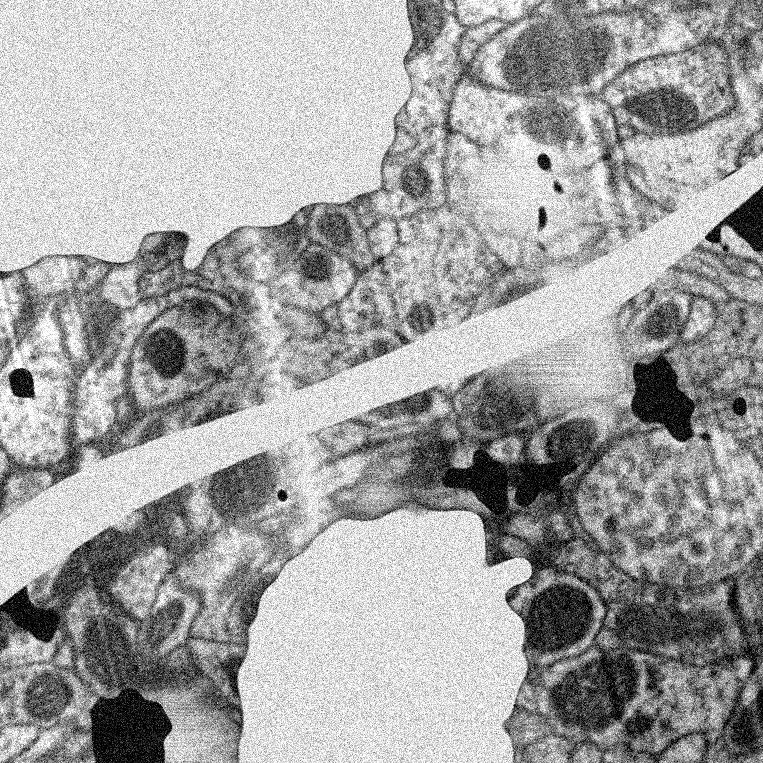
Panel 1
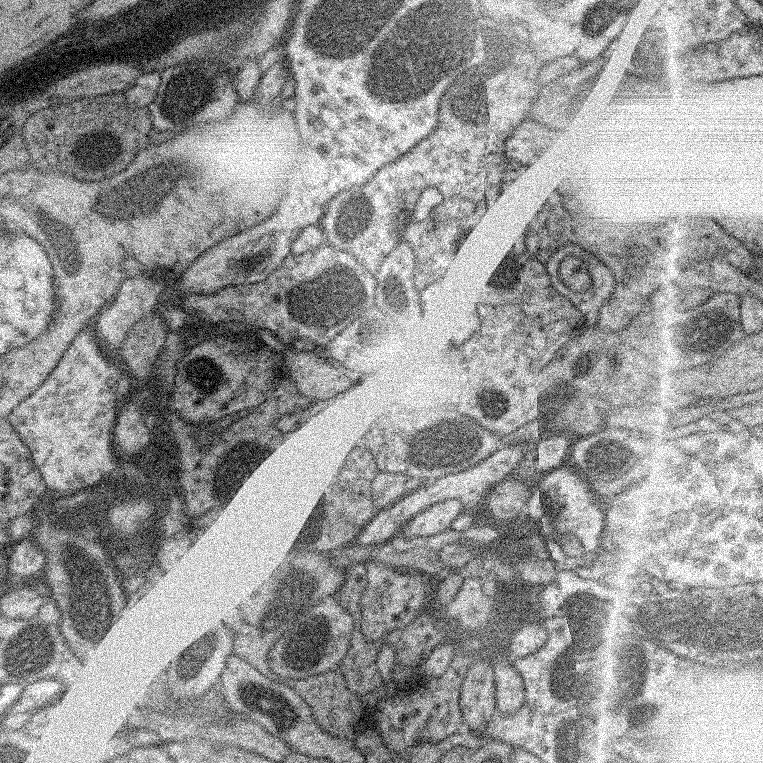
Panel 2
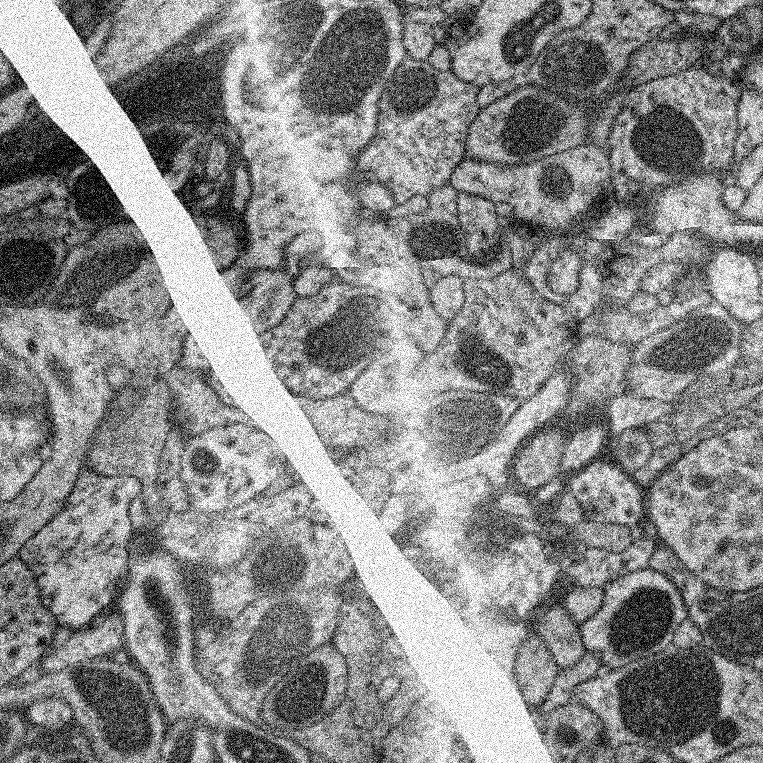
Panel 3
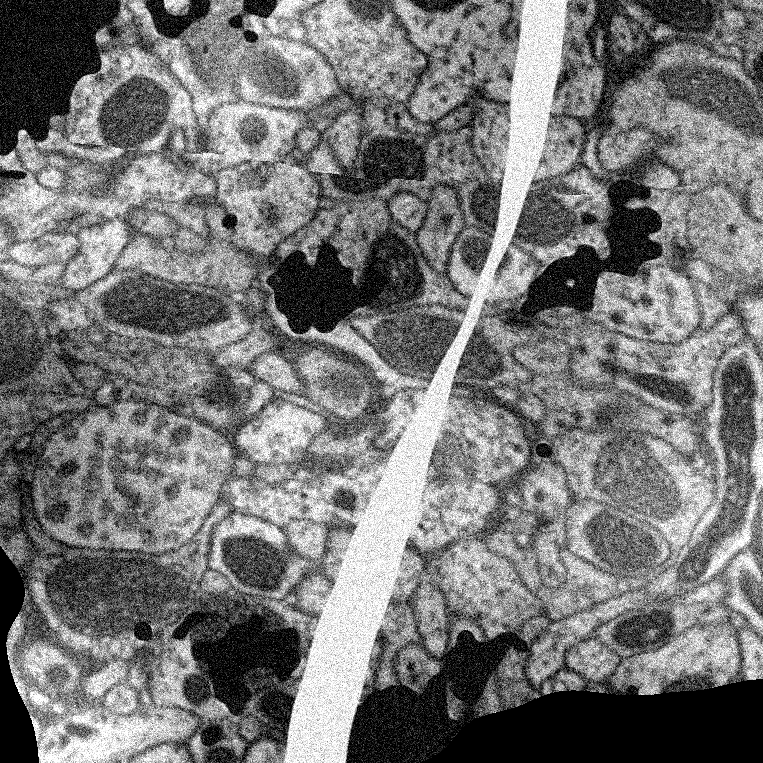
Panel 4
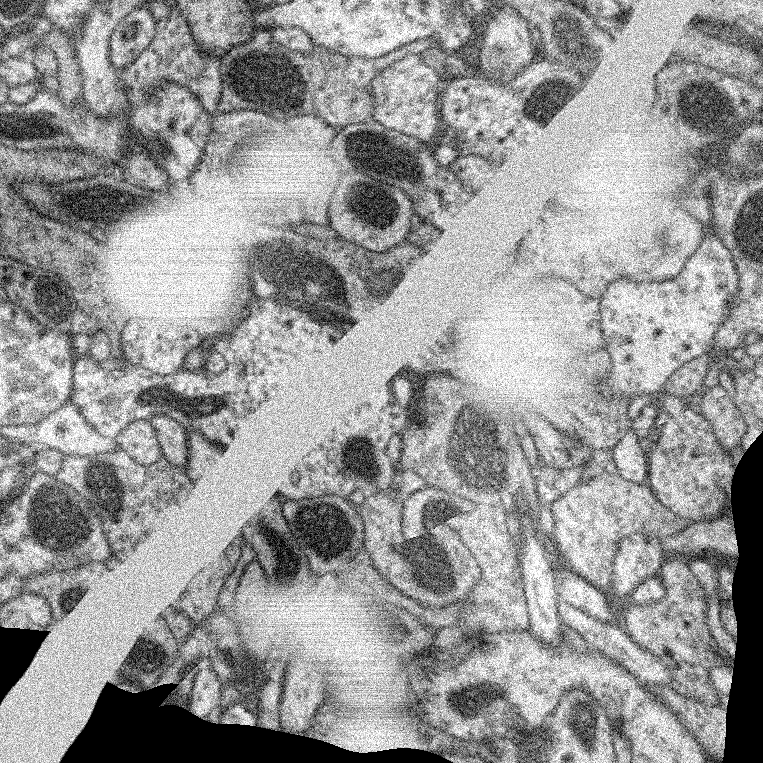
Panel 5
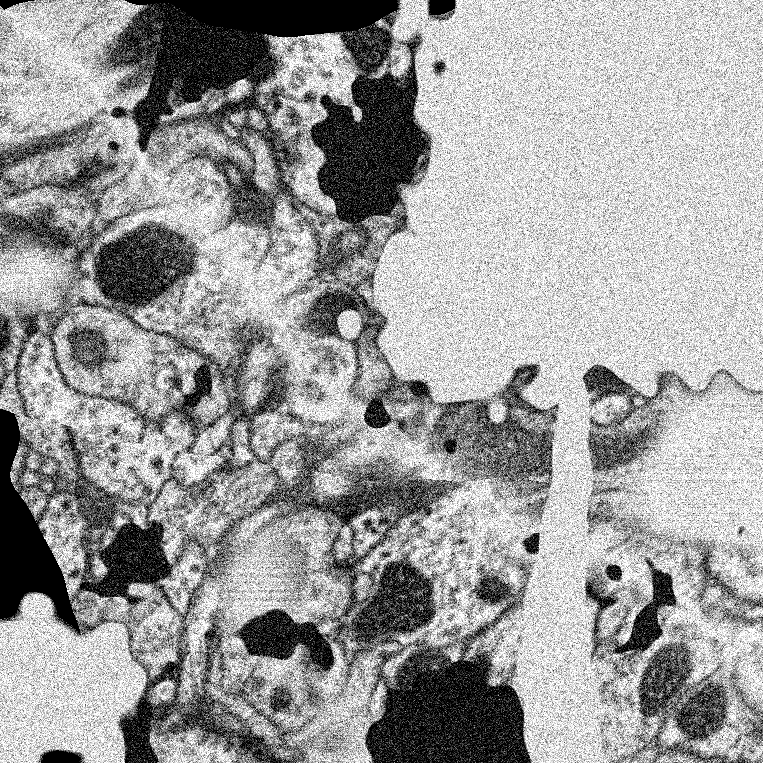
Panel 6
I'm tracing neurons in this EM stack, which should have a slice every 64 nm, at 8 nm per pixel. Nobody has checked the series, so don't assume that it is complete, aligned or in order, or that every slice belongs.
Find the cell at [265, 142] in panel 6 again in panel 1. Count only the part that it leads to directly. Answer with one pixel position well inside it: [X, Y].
[392, 186]

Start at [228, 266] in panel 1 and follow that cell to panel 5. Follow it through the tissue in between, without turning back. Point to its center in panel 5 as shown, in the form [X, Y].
[395, 160]

